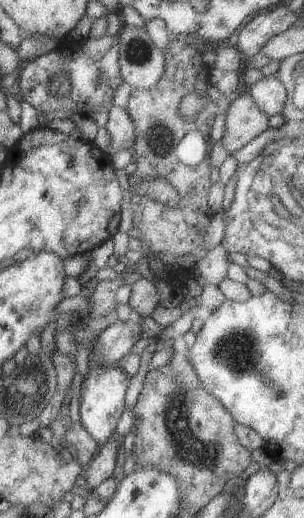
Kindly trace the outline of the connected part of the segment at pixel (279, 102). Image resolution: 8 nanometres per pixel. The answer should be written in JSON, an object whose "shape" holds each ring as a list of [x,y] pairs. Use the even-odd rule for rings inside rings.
{"shape":[[[275,75],[264,76],[249,88],[252,102],[268,118],[281,115],[285,107],[285,88]]]}

